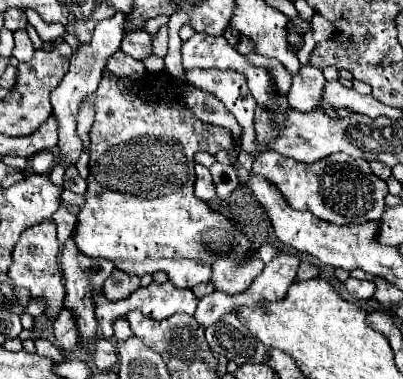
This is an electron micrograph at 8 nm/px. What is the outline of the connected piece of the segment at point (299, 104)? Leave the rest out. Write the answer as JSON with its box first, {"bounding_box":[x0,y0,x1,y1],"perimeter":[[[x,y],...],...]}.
{"bounding_box":[288,66,326,112],"perimeter":[[[302,66],[298,76],[292,76],[292,88],[288,92],[290,106],[300,112],[316,108],[320,104],[320,94],[326,84],[326,78],[316,66]]]}

